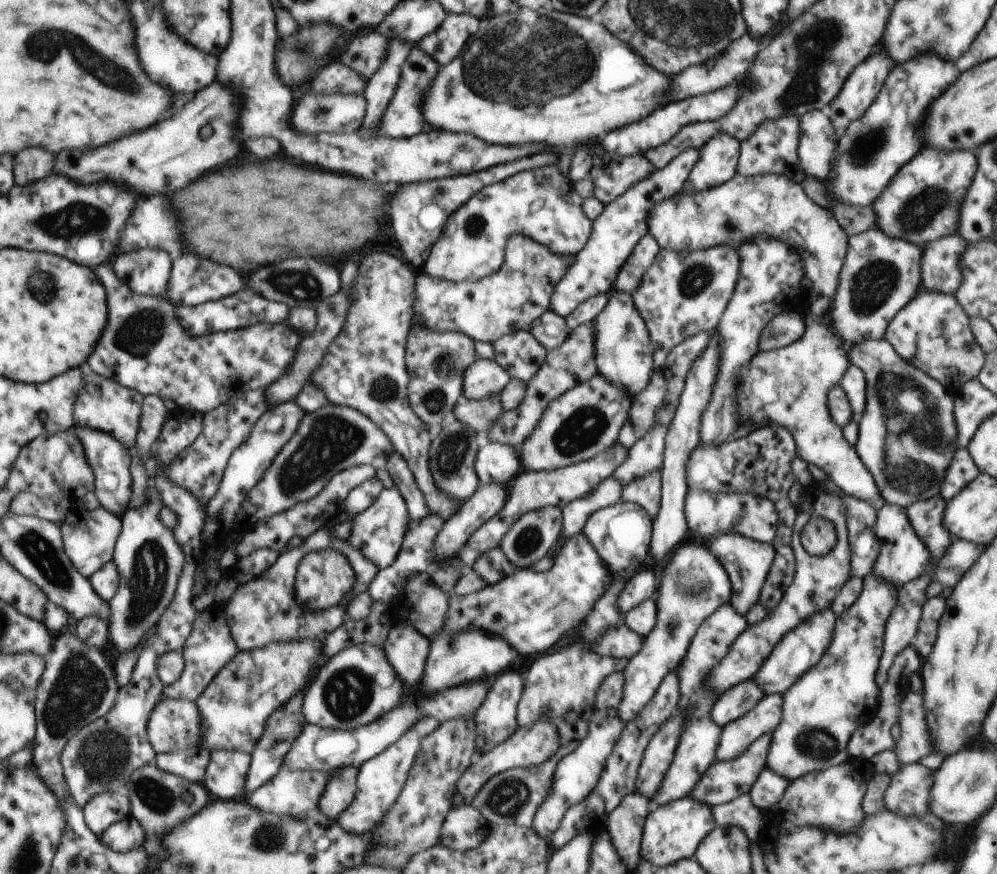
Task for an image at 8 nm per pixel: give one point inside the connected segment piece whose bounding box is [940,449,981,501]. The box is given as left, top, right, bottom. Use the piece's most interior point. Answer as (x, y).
(962, 470)

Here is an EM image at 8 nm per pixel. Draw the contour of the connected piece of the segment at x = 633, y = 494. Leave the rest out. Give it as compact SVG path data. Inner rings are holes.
M654 471L645 477L624 485L621 492L621 501L641 506L654 520L661 505L660 495L661 471Z

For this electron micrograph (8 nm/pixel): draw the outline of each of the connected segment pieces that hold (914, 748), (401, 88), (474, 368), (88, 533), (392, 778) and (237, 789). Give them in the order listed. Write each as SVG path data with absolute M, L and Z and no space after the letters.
M916 690L907 692L899 704L897 723L901 734L895 741L894 748L901 765L918 763L923 756L935 752L924 720L922 694L918 694Z
M418 45L410 49L410 56L406 58L406 64L401 66L400 82L398 82L398 88L396 88L396 94L392 98L392 102L387 106L387 109L382 115L379 130L377 133L379 136L395 138L406 138L422 132L422 126L426 124L422 120L422 100L424 100L424 94L426 94L433 85L435 76L438 76L438 71L441 69L433 58L424 52Z
M495 359L474 361L463 374L463 395L472 400L500 395L511 376Z
M75 504L70 511L72 512L69 517L70 522L60 524L61 532L64 535L65 552L69 555L74 568L88 579L108 561L113 561L113 552L116 550L117 540L120 538L122 530L121 520L102 506L89 511Z
M422 718L414 728L403 732L402 736L396 739L394 744L390 744L384 752L378 753L358 767L354 800L350 808L338 816L338 822L346 832L358 832L358 834L372 832L382 822L384 814L394 806L396 798L400 796L406 784L409 770L416 758L416 753L420 750L422 738L432 734L434 728L438 728L436 718Z
M236 750L214 751L203 785L220 800L236 800L242 796L248 774L250 756Z

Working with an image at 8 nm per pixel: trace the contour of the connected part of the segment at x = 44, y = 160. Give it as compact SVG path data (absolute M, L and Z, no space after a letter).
M28 148L26 152L18 154L18 164L14 162L14 166L16 186L25 187L45 179L52 172L54 156L40 148Z

